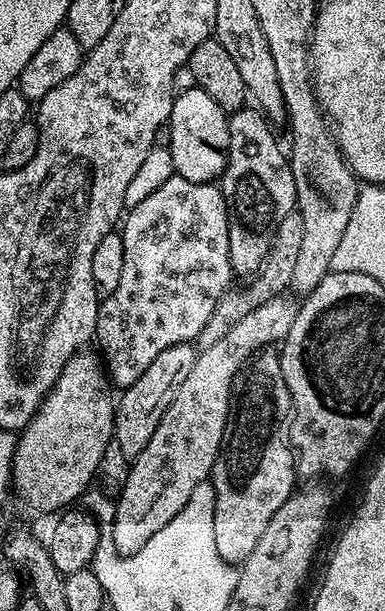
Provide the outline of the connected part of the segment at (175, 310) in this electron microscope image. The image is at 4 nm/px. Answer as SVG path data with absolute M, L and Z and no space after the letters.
M175 175L156 187L148 199L129 206L120 232L124 243L124 268L116 291L101 298L94 337L111 382L125 387L136 383L168 347L197 342L200 331L204 331L204 323L208 323L212 311L216 311L220 295L231 288L226 200L217 184L192 183Z

